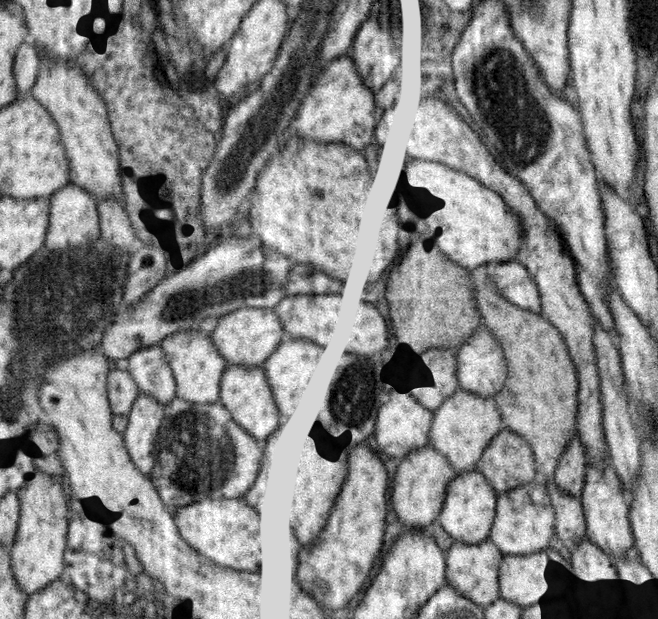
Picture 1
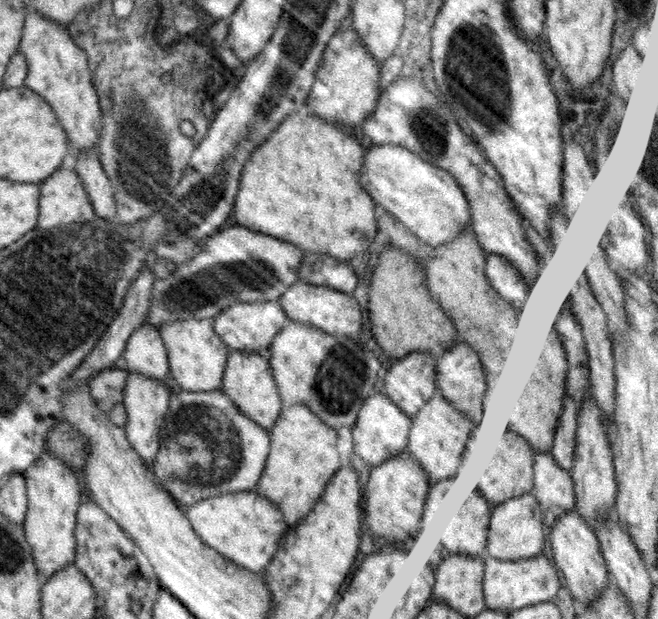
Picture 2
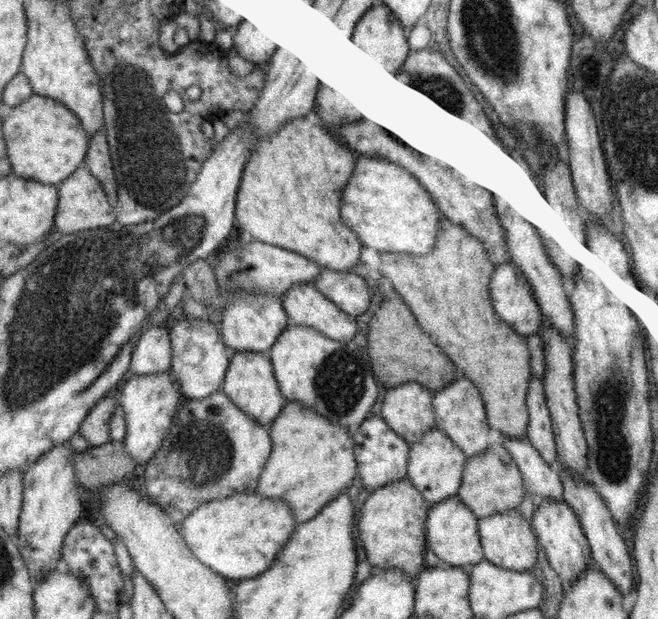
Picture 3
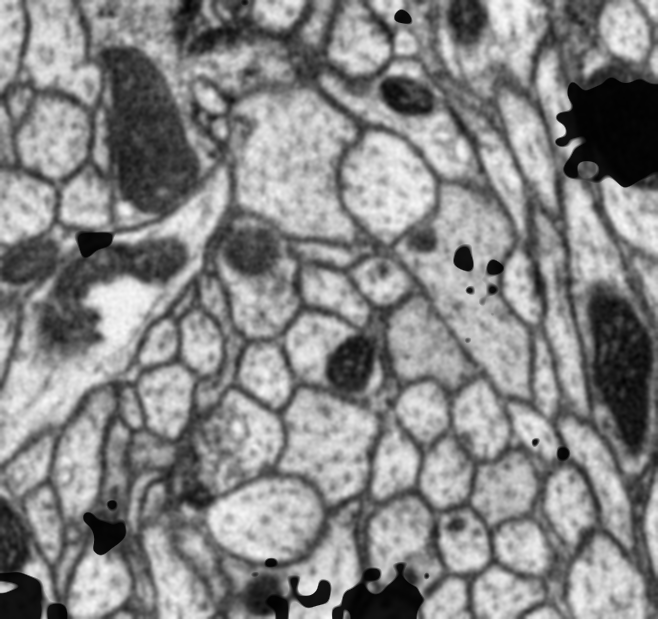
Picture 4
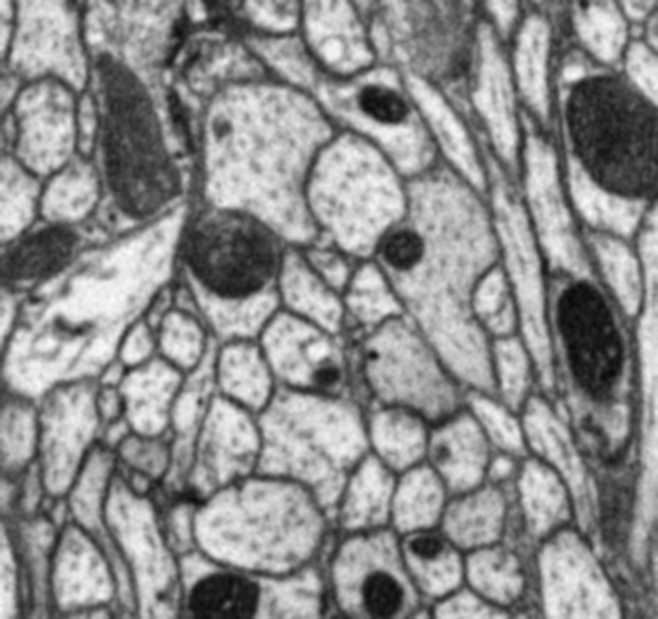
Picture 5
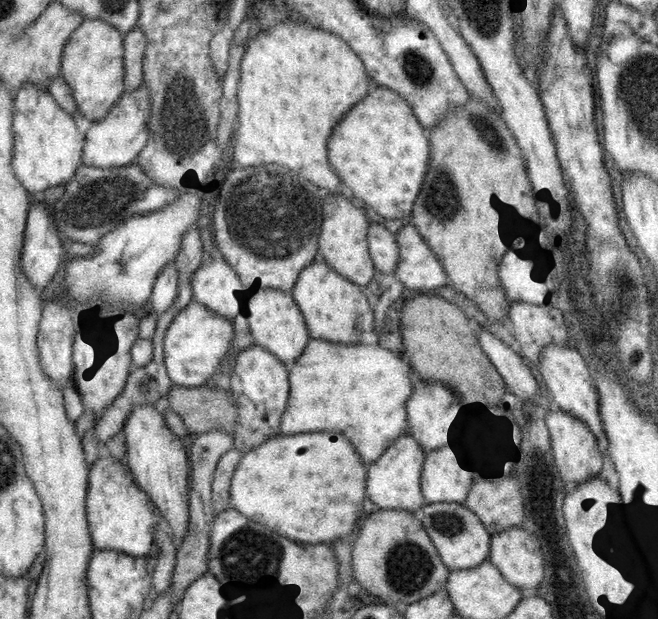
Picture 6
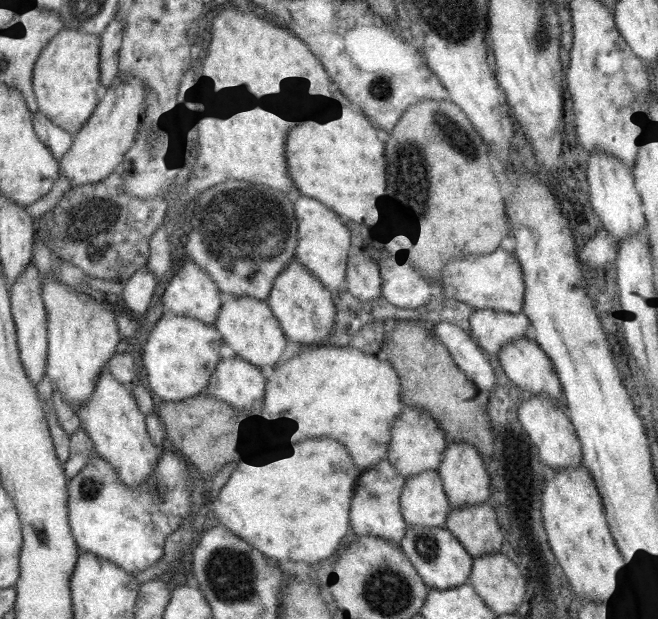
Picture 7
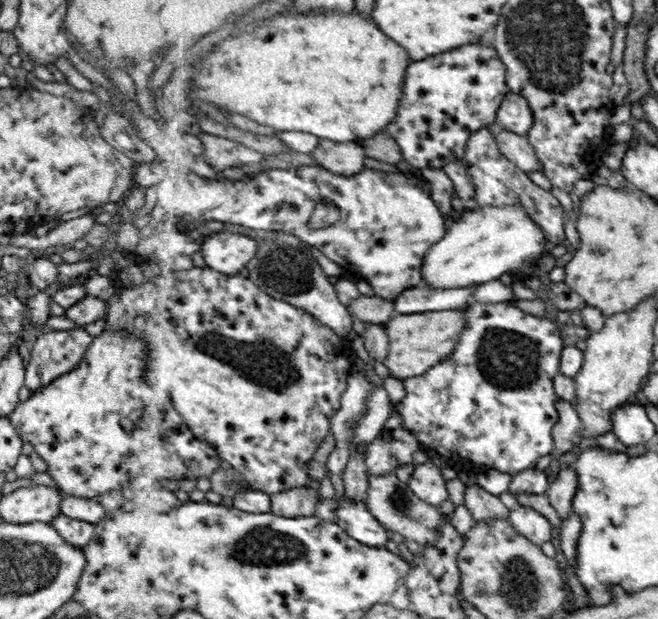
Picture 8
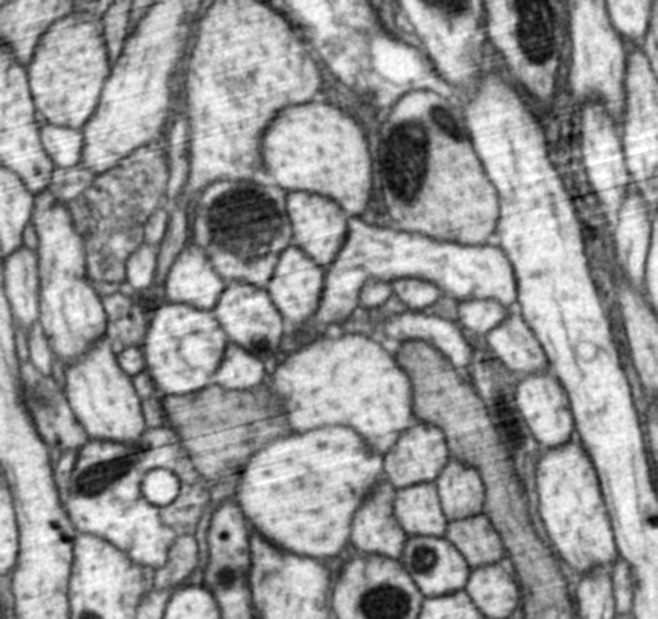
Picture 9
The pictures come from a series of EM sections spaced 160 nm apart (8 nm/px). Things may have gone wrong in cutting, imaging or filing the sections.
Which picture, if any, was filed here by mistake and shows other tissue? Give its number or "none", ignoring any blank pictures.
8

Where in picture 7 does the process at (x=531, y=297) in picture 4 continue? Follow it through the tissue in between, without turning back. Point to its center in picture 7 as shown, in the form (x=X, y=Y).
(x=494, y=281)

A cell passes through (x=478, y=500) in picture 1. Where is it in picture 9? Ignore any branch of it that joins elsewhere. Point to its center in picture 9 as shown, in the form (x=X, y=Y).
(x=437, y=568)

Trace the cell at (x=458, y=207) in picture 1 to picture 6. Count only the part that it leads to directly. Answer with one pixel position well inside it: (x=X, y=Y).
(x=378, y=149)

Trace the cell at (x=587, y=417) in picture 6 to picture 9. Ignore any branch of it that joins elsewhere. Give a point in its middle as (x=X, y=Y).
(x=514, y=343)

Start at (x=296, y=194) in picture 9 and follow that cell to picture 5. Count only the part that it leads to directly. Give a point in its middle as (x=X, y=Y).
(x=301, y=292)

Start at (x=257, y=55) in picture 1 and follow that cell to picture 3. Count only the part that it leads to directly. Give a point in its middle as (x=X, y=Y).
(x=255, y=39)

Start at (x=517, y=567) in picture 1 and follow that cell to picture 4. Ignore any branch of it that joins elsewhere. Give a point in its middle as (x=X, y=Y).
(x=498, y=597)

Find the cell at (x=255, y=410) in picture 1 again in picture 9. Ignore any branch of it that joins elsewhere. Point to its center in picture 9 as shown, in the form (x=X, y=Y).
(x=248, y=316)

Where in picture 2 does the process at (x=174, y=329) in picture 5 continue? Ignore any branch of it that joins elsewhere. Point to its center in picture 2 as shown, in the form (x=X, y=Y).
(x=197, y=357)

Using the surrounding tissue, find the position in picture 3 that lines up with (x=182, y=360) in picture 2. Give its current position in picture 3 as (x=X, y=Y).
(x=188, y=372)

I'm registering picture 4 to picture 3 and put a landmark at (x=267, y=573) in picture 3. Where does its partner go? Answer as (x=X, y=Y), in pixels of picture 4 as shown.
(x=287, y=568)

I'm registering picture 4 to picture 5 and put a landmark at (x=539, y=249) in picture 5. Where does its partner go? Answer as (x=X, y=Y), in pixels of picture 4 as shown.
(x=557, y=231)

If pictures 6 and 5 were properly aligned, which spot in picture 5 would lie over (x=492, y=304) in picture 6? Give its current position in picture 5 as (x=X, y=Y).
(x=454, y=335)

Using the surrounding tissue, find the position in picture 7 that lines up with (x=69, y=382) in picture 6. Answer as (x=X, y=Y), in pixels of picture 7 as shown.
(x=48, y=406)

